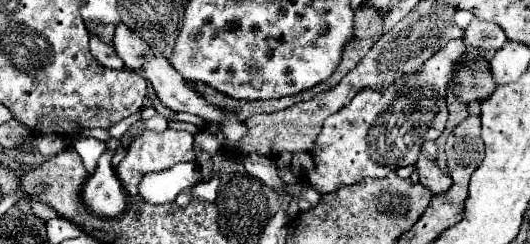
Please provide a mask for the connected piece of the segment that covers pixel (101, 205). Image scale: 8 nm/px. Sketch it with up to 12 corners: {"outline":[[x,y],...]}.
{"outline":[[107,149],[85,183],[87,207],[105,219],[125,211],[127,197]]}

